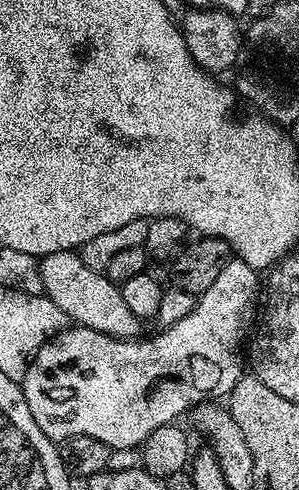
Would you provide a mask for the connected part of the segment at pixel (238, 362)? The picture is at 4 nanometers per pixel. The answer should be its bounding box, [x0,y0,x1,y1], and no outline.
[22,258,262,451]

